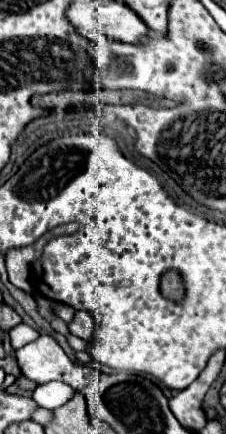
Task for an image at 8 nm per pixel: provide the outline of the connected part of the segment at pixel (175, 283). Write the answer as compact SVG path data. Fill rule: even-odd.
M166 271L160 279L160 291L164 297L172 299L172 301L180 301L184 299L184 283L182 277L176 271Z

